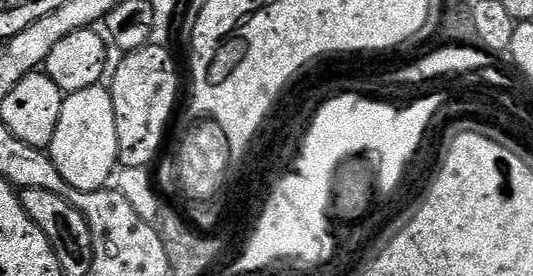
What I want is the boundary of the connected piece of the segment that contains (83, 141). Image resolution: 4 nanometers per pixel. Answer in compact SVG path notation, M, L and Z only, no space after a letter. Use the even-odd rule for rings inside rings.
M95 85L67 95L62 104L62 116L58 116L58 128L54 128L54 140L46 153L54 168L62 172L62 180L66 180L66 184L82 192L105 189L111 178L113 181L120 160L118 124L114 120L111 89Z

